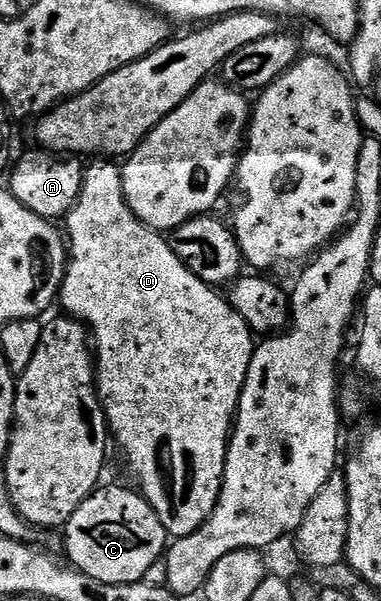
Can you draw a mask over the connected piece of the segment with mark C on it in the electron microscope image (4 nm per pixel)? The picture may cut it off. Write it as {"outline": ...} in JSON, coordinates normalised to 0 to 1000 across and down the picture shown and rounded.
{"outline":[[[257,812],[202,845],[165,875],[171,920],[189,945],[270,970],[357,973],[378,968],[402,938],[425,932],[438,889],[412,852],[367,819],[339,814]]]}

